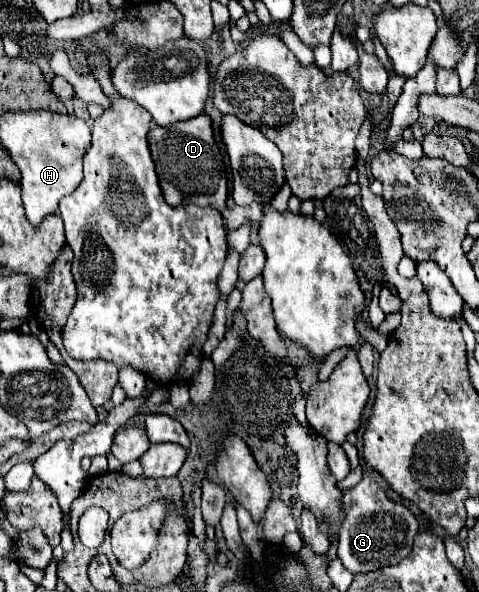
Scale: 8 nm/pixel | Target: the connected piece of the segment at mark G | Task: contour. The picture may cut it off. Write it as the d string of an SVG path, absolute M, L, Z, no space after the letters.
M364 472L362 480L354 488L342 492L342 510L344 522L338 538L338 556L352 574L394 566L410 554L418 532L418 520L404 504L390 500L386 490L372 480L370 472Z

